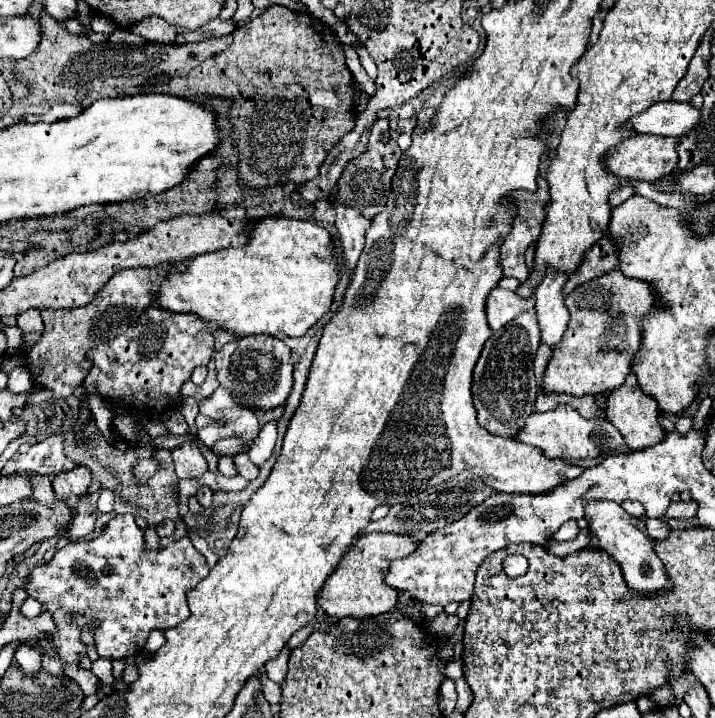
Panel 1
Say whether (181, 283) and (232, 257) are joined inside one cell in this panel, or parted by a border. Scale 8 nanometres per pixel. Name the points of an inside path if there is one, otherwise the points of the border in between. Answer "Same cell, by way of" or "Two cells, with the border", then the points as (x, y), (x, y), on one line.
Same cell, by way of (194, 288)

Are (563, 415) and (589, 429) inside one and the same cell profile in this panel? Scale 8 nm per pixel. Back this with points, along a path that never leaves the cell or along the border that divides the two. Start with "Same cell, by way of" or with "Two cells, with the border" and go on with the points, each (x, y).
Same cell, by way of (574, 422)

